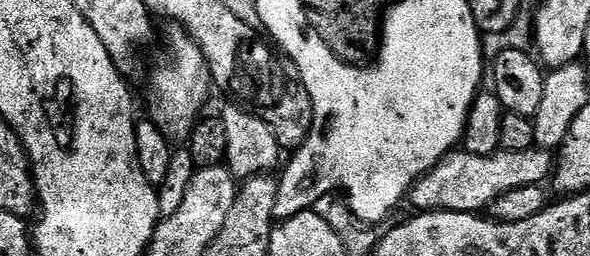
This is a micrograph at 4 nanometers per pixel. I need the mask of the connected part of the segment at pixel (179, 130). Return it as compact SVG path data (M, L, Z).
M172 24L164 34L164 59L148 78L148 114L158 132L172 144L184 144L205 113L208 93L213 93L212 74L194 39L178 25Z

